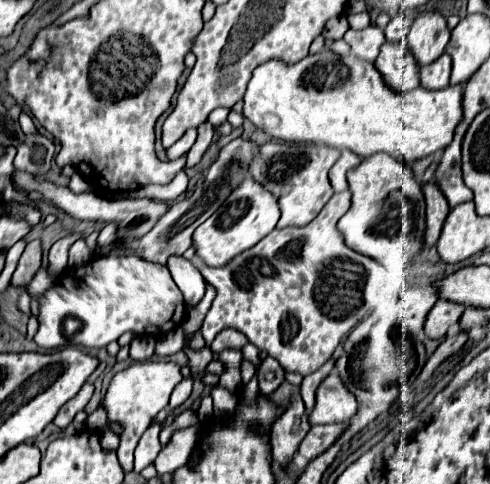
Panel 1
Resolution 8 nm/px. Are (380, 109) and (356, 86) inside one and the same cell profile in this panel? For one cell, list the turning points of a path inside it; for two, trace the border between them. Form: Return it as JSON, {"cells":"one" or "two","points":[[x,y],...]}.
{"cells":"one","points":[[367,99]]}

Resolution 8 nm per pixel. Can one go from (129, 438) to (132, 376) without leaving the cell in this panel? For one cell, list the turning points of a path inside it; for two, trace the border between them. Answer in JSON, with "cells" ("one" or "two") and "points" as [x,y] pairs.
{"cells":"one","points":[[143,398]]}

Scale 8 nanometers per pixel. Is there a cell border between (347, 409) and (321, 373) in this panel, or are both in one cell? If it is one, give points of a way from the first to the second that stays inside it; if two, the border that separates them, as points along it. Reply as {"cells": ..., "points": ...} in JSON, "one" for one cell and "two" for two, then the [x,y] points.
{"cells":"two","points":[[308,415],[314,409],[318,386],[335,369]]}

